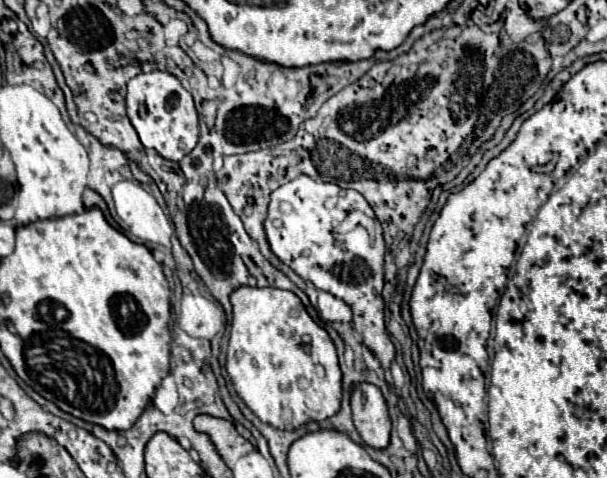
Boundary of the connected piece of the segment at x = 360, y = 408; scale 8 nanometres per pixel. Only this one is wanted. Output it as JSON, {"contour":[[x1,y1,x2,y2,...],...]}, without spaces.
{"contour":[[366,382,356,384,350,394,350,406,362,440,372,448,386,448,390,440,390,416,380,388]]}

